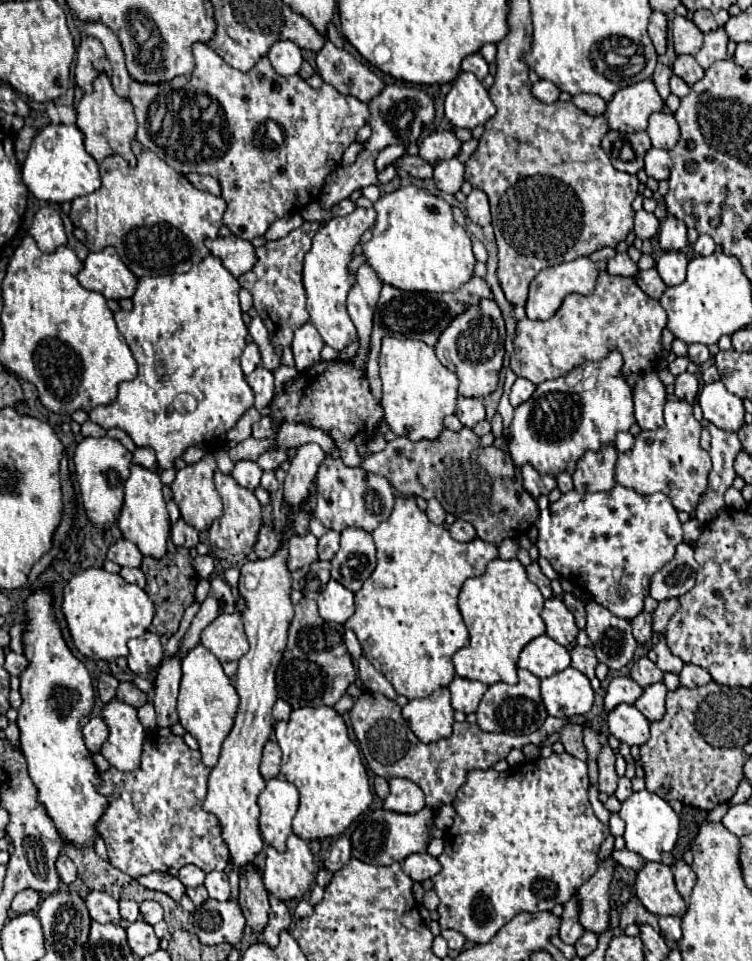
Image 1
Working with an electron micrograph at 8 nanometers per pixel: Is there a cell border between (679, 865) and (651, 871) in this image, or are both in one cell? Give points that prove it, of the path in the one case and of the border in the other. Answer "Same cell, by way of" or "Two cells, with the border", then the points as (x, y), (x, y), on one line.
Two cells, with the border (670, 866), (676, 888), (682, 895), (682, 898), (687, 901)

